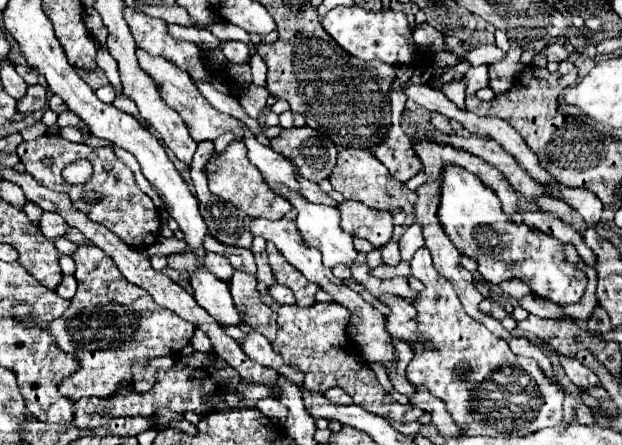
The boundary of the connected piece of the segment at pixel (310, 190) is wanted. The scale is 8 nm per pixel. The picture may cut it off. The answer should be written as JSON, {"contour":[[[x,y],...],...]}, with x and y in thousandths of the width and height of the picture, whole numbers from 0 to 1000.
{"contour":[[[469,371],[473,375],[473,393],[476,393],[476,407],[482,411],[482,434],[492,443],[492,447],[498,447],[502,456],[521,456],[521,461],[540,461],[540,452],[534,452],[521,429],[514,429],[511,425],[511,416],[508,411],[502,411],[502,407],[492,407],[489,398],[482,398],[482,389],[479,389],[479,375],[476,371]]]}

